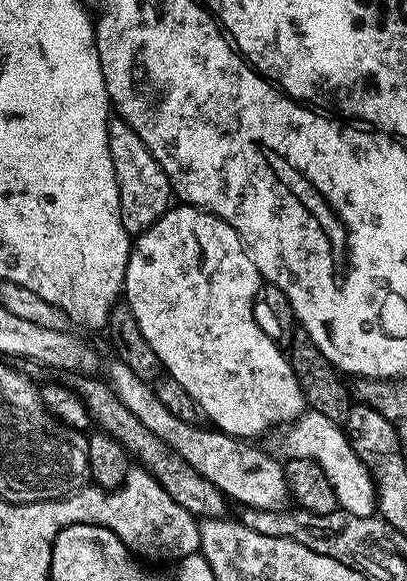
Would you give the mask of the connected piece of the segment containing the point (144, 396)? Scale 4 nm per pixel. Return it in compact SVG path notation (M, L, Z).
M114 366L109 385L118 392L121 404L125 404L125 408L129 408L129 412L133 412L133 416L137 416L137 420L141 420L141 424L145 424L145 428L153 432L153 436L161 436L161 440L165 440L165 444L169 444L173 452L185 456L185 460L189 460L189 464L193 464L193 468L197 468L197 472L205 476L205 480L212 482L222 494L227 495L232 503L240 502L238 505L243 508L277 510L286 503L283 501L288 501L284 463L278 457L270 458L250 441L232 438L220 430L192 424L173 416L173 412L169 412L169 408L165 408L165 404L157 400L154 389L148 383L138 379L125 366Z

